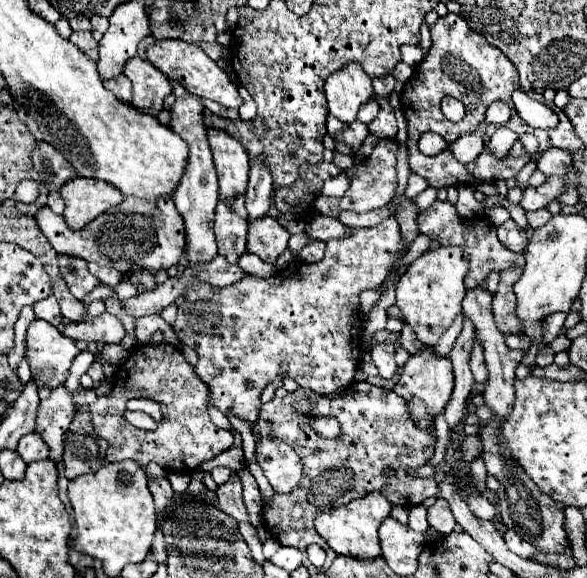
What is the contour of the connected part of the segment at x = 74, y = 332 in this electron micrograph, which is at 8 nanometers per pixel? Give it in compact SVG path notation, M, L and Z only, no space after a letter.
M102 313L100 317L88 317L84 323L68 323L64 329L70 339L84 341L104 341L104 343L120 343L126 335L126 329L120 319L110 313Z

